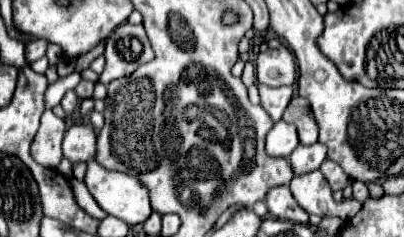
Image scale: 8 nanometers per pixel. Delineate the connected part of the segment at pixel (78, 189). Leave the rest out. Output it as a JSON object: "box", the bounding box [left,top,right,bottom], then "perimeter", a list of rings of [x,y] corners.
{"box":[69,179,107,219],"perimeter":[[[71,179],[69,181],[71,183],[71,189],[73,189],[73,195],[75,195],[75,199],[77,199],[77,203],[79,203],[79,207],[85,211],[85,213],[89,213],[91,217],[95,217],[95,219],[105,219],[107,217],[107,213],[93,201],[93,197],[91,197],[91,193],[87,191],[87,187],[85,187],[85,183],[83,181],[79,181],[79,179]]]}

